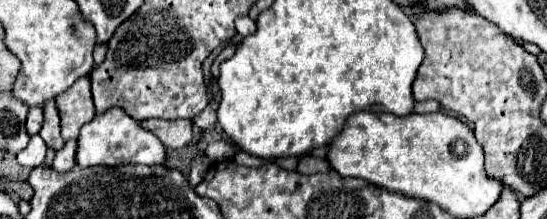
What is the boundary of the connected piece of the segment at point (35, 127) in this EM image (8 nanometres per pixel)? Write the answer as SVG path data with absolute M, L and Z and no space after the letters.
M30 107L28 119L26 119L28 135L38 135L42 129L42 107Z

